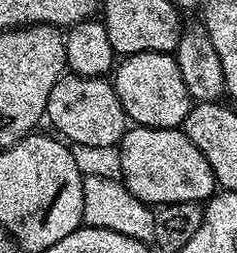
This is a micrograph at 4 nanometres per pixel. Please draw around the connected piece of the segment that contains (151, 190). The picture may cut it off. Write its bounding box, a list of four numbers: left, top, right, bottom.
[120,127,218,206]

